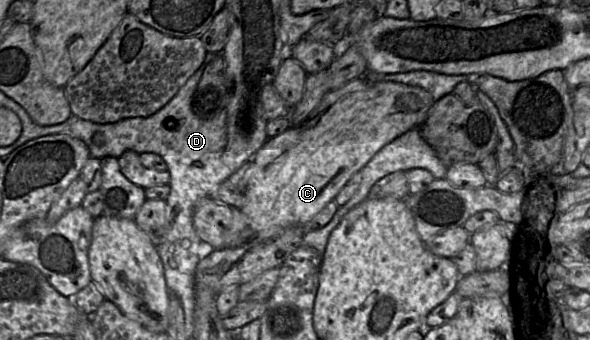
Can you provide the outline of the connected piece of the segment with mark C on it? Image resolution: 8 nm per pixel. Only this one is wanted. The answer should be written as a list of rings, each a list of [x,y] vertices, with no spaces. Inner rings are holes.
[[[364,76],[327,92],[304,123],[268,138],[247,161],[249,167],[244,175],[245,203],[240,212],[253,230],[253,240],[272,239],[290,225],[308,225],[380,149],[407,131],[421,126],[434,102],[432,95],[421,87],[391,81],[369,82]]]

